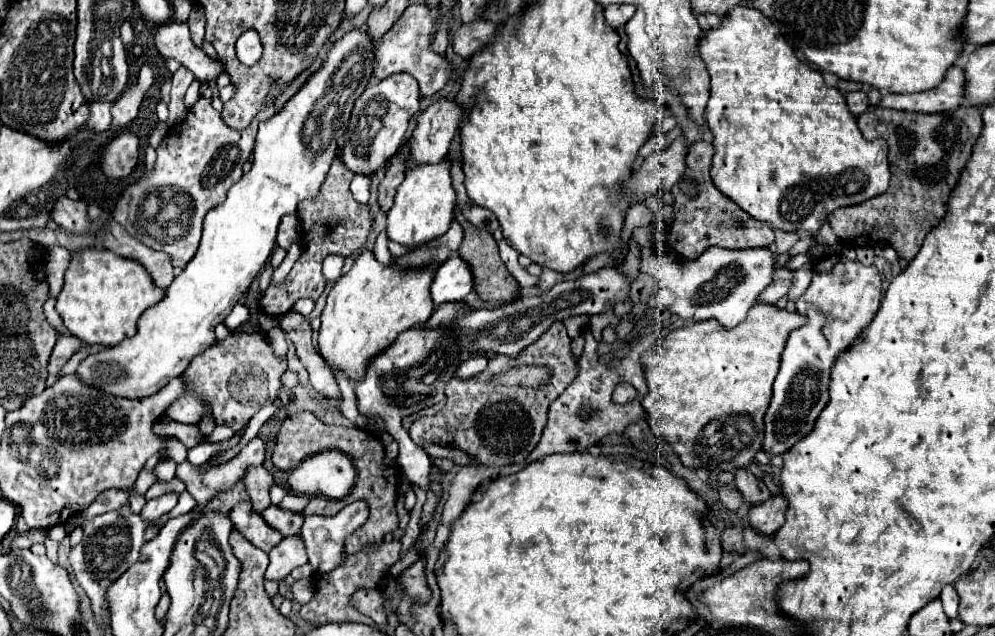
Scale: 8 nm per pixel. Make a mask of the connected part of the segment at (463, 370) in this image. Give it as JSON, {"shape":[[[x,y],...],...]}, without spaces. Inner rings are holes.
{"shape":[[[484,356],[470,358],[468,362],[460,364],[460,368],[456,370],[456,378],[462,378],[462,380],[466,380],[466,378],[472,378],[472,376],[480,374],[480,372],[486,368],[486,364],[488,364],[488,360],[486,360]]]}

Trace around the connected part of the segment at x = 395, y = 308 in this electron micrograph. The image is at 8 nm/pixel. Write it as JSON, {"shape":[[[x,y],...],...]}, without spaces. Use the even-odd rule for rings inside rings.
{"shape":[[[370,250],[360,252],[352,268],[330,288],[318,334],[320,354],[336,364],[350,380],[360,380],[372,356],[394,342],[400,332],[420,326],[432,316],[430,284],[436,270],[438,266],[402,270],[398,264],[380,264]]]}

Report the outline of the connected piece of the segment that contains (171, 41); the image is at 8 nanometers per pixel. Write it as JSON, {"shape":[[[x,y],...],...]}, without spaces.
{"shape":[[[168,22],[156,28],[154,44],[164,58],[174,58],[186,66],[200,82],[216,82],[226,66],[220,58],[210,58],[206,52],[194,46],[187,22]]]}

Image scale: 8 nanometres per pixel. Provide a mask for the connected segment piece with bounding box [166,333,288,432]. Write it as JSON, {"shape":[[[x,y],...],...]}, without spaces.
{"shape":[[[255,333],[254,341],[251,334],[241,335],[238,342],[224,342],[224,346],[222,341],[217,341],[212,348],[206,348],[194,358],[194,364],[190,364],[184,372],[188,394],[178,398],[166,410],[172,420],[196,424],[200,414],[204,414],[202,402],[210,402],[216,424],[228,424],[238,432],[252,414],[278,398],[278,390],[282,388],[280,376],[288,370],[288,366],[274,358],[270,344],[263,336]]]}

